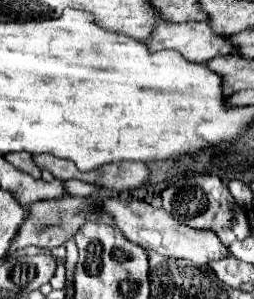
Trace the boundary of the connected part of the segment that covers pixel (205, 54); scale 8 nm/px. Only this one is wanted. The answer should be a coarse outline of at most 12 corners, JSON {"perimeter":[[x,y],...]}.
{"perimeter":[[164,21],[146,39],[152,51],[176,49],[204,63],[236,51],[210,25]]}

